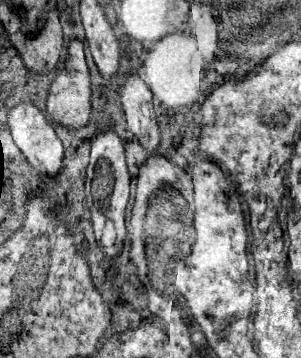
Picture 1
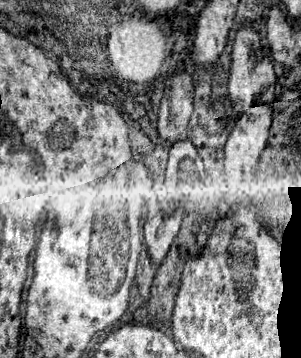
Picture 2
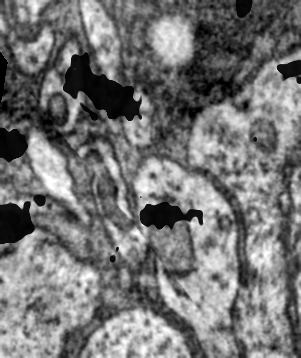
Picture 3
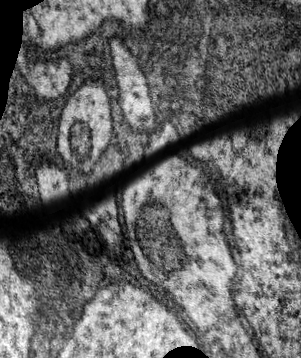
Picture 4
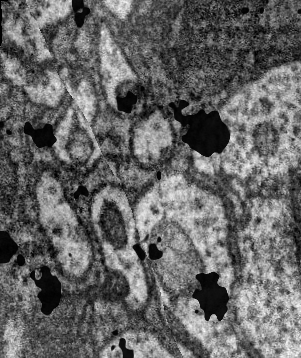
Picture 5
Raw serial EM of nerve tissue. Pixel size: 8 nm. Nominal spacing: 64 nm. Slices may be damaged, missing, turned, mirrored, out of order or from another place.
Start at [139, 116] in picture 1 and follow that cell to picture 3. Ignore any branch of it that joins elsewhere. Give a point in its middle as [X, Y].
[141, 124]

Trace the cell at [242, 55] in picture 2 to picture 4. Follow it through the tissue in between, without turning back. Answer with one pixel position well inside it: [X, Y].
[89, 104]

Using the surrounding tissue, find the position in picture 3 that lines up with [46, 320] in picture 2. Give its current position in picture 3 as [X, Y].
[219, 299]

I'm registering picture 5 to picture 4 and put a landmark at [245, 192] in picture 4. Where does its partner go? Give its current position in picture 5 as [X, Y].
[251, 197]

